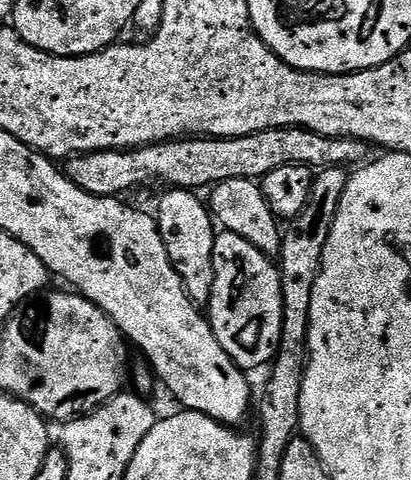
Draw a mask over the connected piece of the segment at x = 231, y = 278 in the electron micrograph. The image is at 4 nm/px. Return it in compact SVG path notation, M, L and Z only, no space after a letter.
M220 231L212 250L215 278L207 305L207 319L223 350L246 372L266 367L277 354L282 337L282 282L278 265L246 239Z

